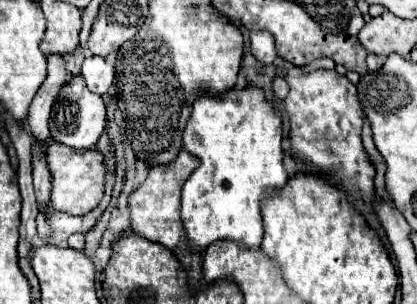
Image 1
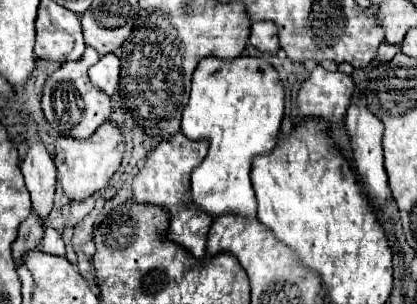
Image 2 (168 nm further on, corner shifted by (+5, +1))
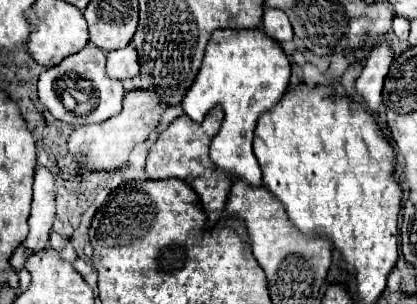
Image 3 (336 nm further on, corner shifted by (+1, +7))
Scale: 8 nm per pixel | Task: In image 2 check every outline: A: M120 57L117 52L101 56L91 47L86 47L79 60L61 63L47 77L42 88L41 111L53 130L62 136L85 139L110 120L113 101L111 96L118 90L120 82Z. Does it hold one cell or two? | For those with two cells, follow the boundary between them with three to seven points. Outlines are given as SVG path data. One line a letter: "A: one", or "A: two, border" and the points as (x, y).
A: two, border (101, 56), (87, 71), (87, 75), (93, 83), (110, 97)

